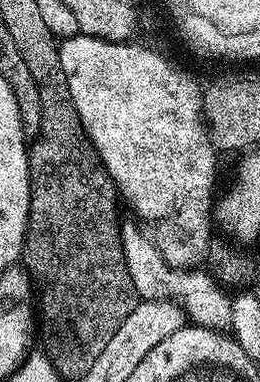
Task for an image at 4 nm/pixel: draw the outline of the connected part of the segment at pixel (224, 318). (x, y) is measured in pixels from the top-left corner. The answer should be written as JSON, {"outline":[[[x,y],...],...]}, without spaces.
{"outline":[[[136,224],[122,225],[125,262],[129,266],[129,278],[133,278],[135,293],[144,300],[173,300],[181,304],[192,325],[200,328],[230,329],[233,310],[231,296],[223,293],[226,292],[224,285],[220,284],[210,271],[202,272],[202,267],[177,268],[170,264],[155,245],[154,239],[146,231],[139,232],[140,225]]]}

